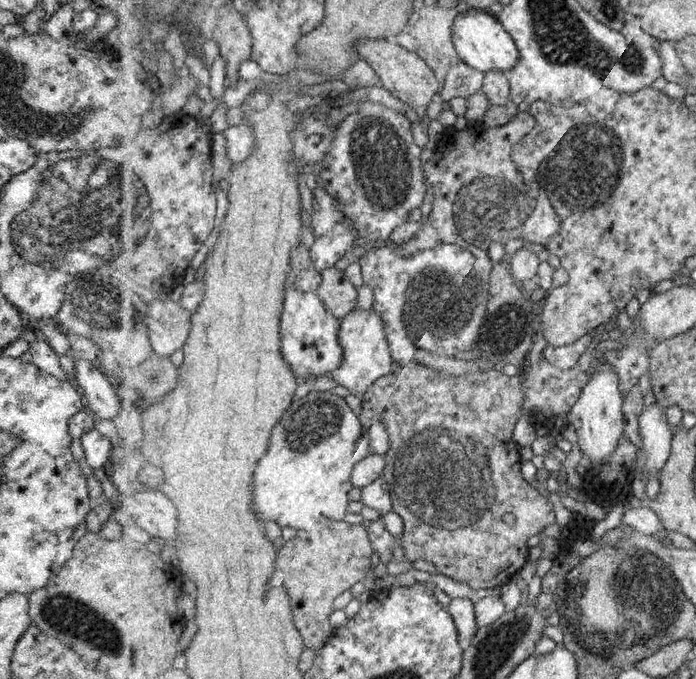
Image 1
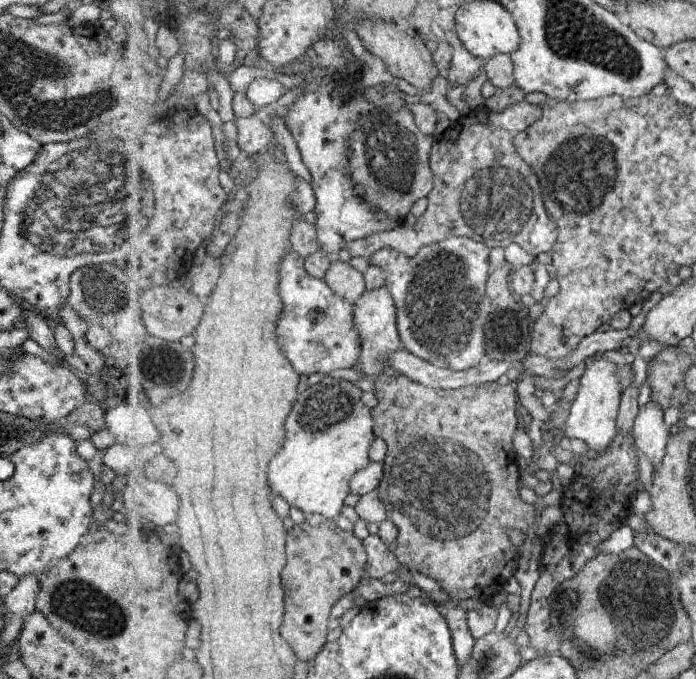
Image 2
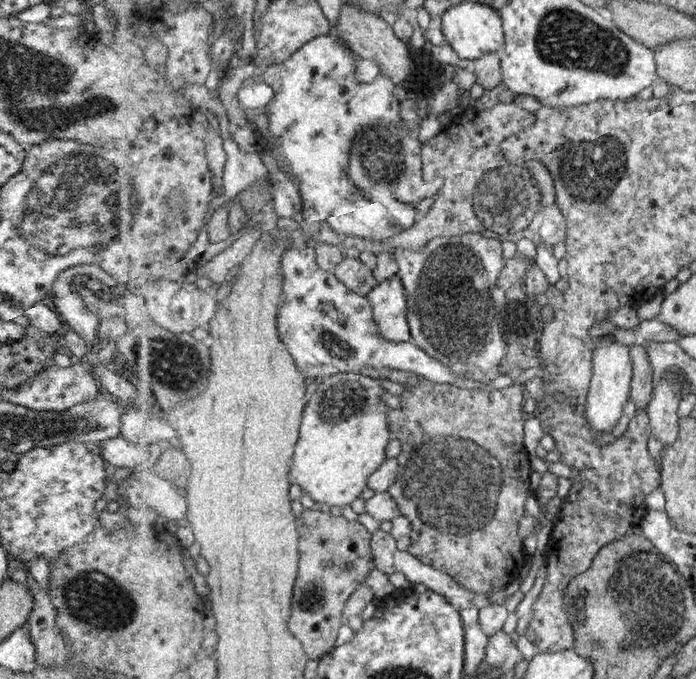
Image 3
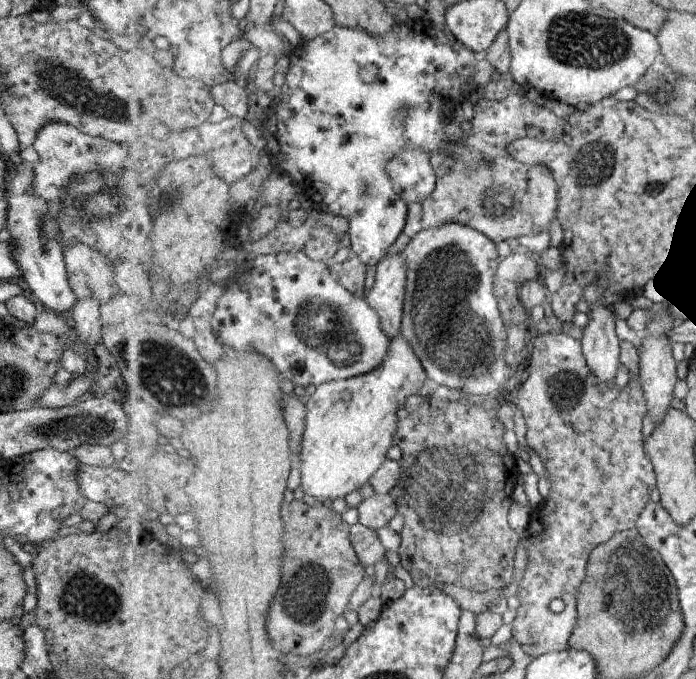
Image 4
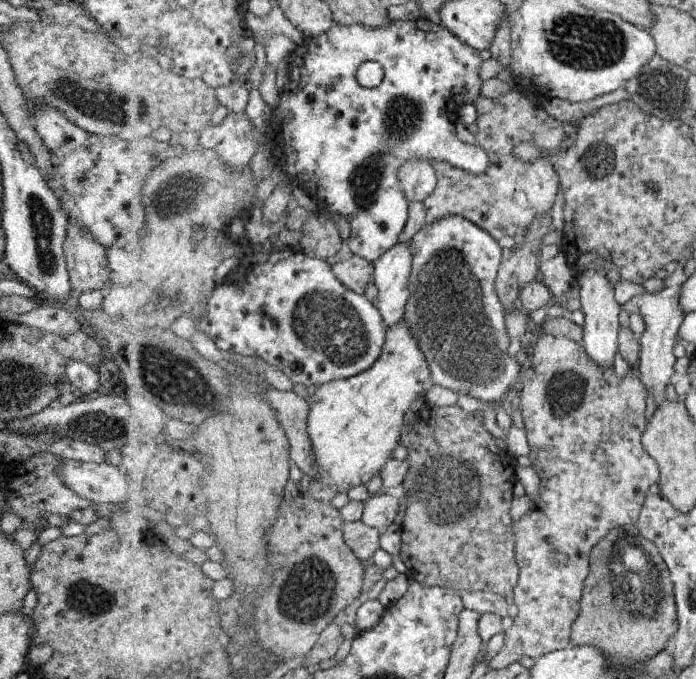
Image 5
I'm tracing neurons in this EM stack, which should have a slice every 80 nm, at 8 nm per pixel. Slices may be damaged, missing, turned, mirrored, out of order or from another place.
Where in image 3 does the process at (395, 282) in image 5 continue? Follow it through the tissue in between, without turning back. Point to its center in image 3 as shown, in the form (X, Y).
(390, 303)

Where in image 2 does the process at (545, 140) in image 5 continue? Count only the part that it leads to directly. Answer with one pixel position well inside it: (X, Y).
(484, 190)

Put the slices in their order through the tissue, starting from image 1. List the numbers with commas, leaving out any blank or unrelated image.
1, 2, 3, 4, 5

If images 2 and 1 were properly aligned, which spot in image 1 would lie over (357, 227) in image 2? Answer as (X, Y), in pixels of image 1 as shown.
(351, 237)

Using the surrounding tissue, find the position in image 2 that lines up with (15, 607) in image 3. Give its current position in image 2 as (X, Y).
(5, 610)

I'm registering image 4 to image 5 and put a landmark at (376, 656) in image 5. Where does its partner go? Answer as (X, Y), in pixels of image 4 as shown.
(376, 656)

